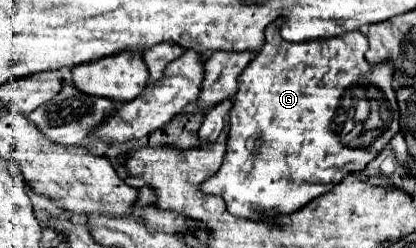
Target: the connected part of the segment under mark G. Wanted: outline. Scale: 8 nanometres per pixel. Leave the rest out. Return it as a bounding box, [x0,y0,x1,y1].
[201,19,399,219]

